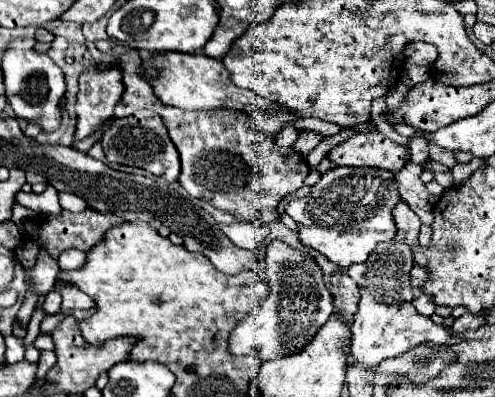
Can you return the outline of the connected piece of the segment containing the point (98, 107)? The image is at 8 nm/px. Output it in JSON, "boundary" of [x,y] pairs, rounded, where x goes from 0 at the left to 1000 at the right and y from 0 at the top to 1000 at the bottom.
{"boundary":[[[186,159],[170,179],[154,249],[154,360],[182,345],[218,300],[226,300],[226,275],[242,254],[242,229],[246,209],[238,169],[218,169],[218,179],[194,179],[194,159]]]}

